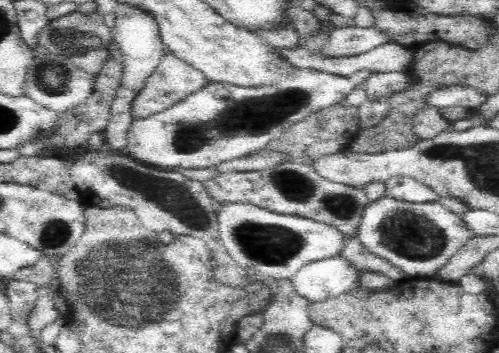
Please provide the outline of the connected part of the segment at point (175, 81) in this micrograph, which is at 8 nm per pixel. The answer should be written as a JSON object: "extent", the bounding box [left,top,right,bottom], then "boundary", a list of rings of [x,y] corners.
{"extent":[133,53,209,119],"boundary":[[[168,53],[134,100],[133,119],[167,110],[209,83],[205,73]]]}

